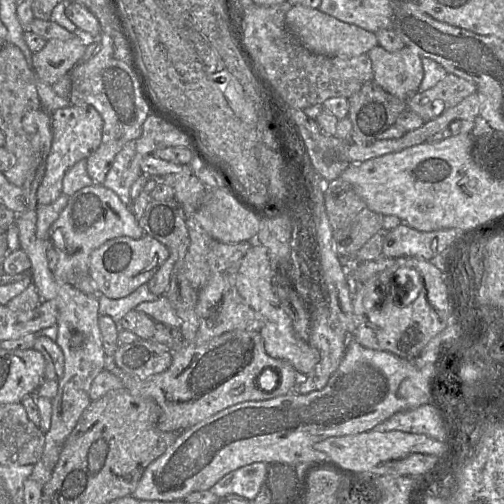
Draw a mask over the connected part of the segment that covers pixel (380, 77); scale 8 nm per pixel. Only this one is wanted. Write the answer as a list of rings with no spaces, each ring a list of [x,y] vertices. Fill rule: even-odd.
[[[377,45],[368,53],[373,80],[389,94],[399,99],[413,97],[424,77],[421,57],[408,47],[388,52]]]

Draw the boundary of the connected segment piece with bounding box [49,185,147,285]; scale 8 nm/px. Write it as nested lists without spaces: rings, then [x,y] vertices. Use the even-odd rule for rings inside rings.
[[[103,185],[84,187],[69,197],[66,207],[50,228],[50,247],[58,255],[53,275],[58,282],[74,285],[89,275],[90,255],[95,249],[116,237],[127,236],[138,240],[144,235],[147,234],[130,207],[114,191]]]

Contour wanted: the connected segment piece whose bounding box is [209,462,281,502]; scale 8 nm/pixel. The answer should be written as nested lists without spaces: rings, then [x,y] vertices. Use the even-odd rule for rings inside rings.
[[[255,462],[235,471],[232,471],[220,479],[209,491],[225,499],[227,495],[236,494],[248,501],[253,501],[260,488],[266,483],[269,473],[279,474],[280,465]]]

